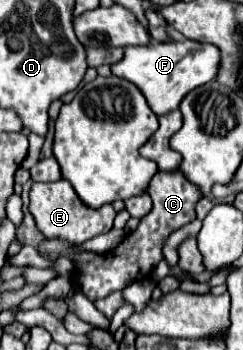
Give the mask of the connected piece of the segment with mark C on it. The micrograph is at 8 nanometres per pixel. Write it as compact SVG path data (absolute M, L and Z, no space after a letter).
M179 170L173 172L157 172L147 188L149 196L153 198L153 210L141 218L141 224L135 232L127 234L125 240L111 252L107 254L71 254L71 260L77 260L81 266L77 268L77 284L83 290L83 294L89 300L97 300L97 298L105 298L115 290L123 290L125 284L129 280L143 280L149 278L153 268L157 266L157 262L163 258L163 242L167 240L167 236L193 222L195 220L195 204L201 200L199 190L195 190L195 186L185 180L185 176Z

